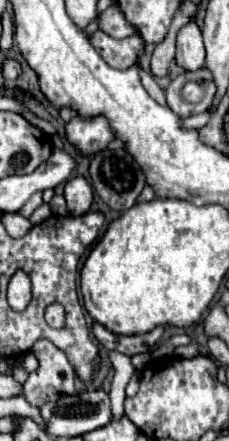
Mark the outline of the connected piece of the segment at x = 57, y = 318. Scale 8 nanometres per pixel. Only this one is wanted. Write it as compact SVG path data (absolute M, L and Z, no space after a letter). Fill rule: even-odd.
M51 304L47 310L45 310L45 320L51 328L61 328L63 326L63 310L59 304Z

